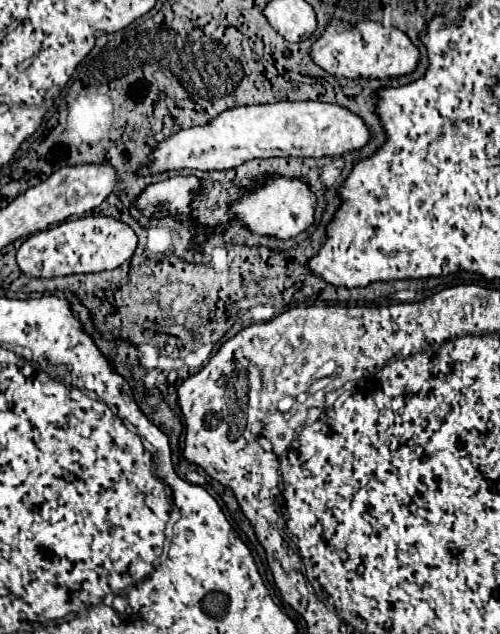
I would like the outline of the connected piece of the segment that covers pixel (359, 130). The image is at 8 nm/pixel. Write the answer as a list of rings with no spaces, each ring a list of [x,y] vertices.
[[[276,102],[254,108],[232,108],[210,124],[176,132],[154,148],[148,168],[138,174],[158,174],[164,170],[224,170],[252,158],[274,156],[340,156],[364,148],[372,138],[366,122],[352,110],[326,102]]]

